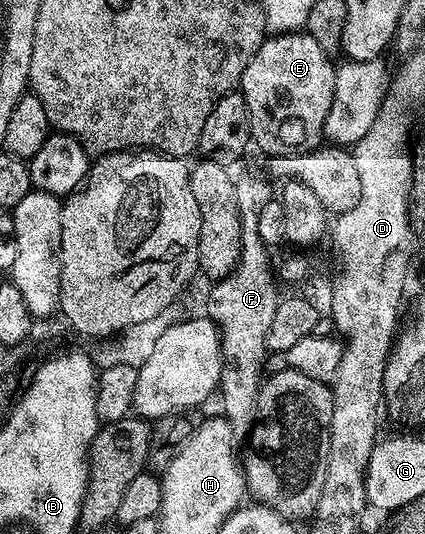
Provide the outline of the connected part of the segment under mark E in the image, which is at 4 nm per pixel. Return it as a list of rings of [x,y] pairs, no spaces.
[[[275,33],[270,37],[264,38],[261,49],[257,49],[257,53],[253,53],[253,61],[249,61],[249,65],[245,65],[245,73],[241,84],[241,93],[245,97],[245,105],[249,105],[249,121],[251,122],[251,138],[254,146],[259,146],[264,151],[264,156],[273,155],[289,155],[301,151],[316,150],[324,142],[325,136],[325,117],[329,117],[329,109],[333,105],[333,89],[335,88],[335,68],[332,56],[325,53],[325,49],[321,49],[321,45],[317,45],[317,41],[313,41],[313,37],[306,33]]]

